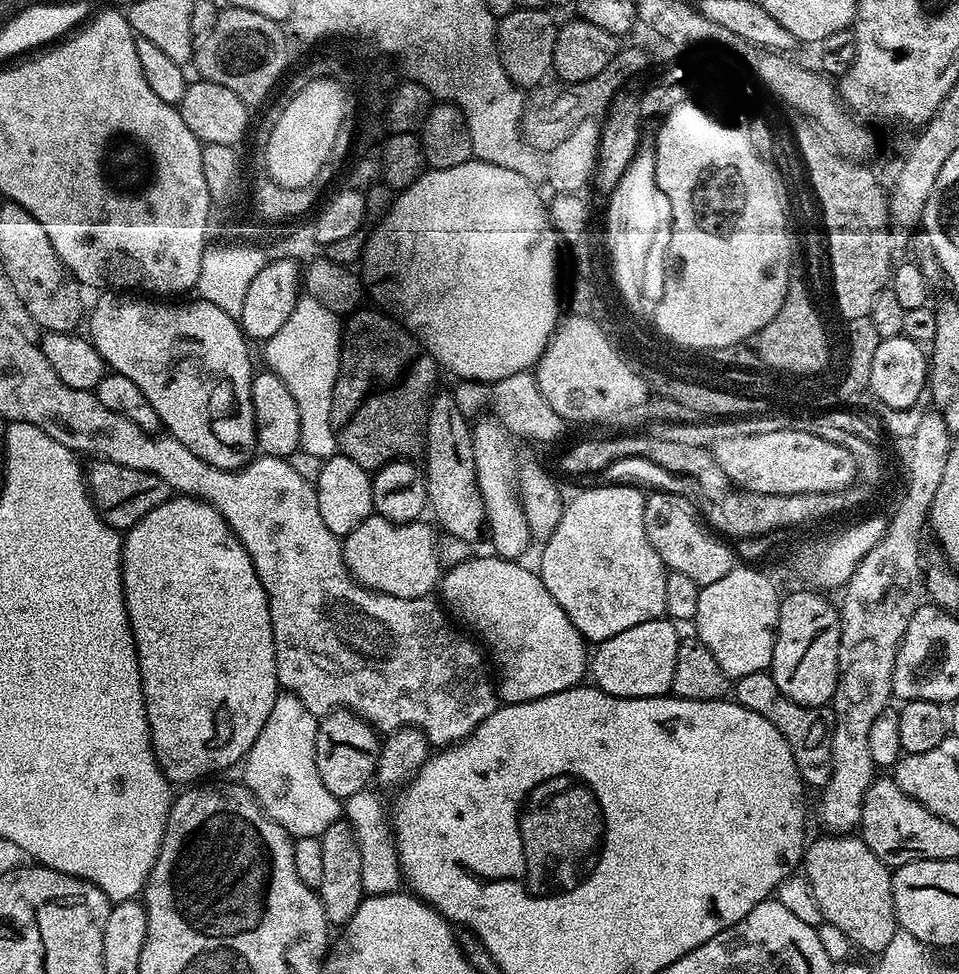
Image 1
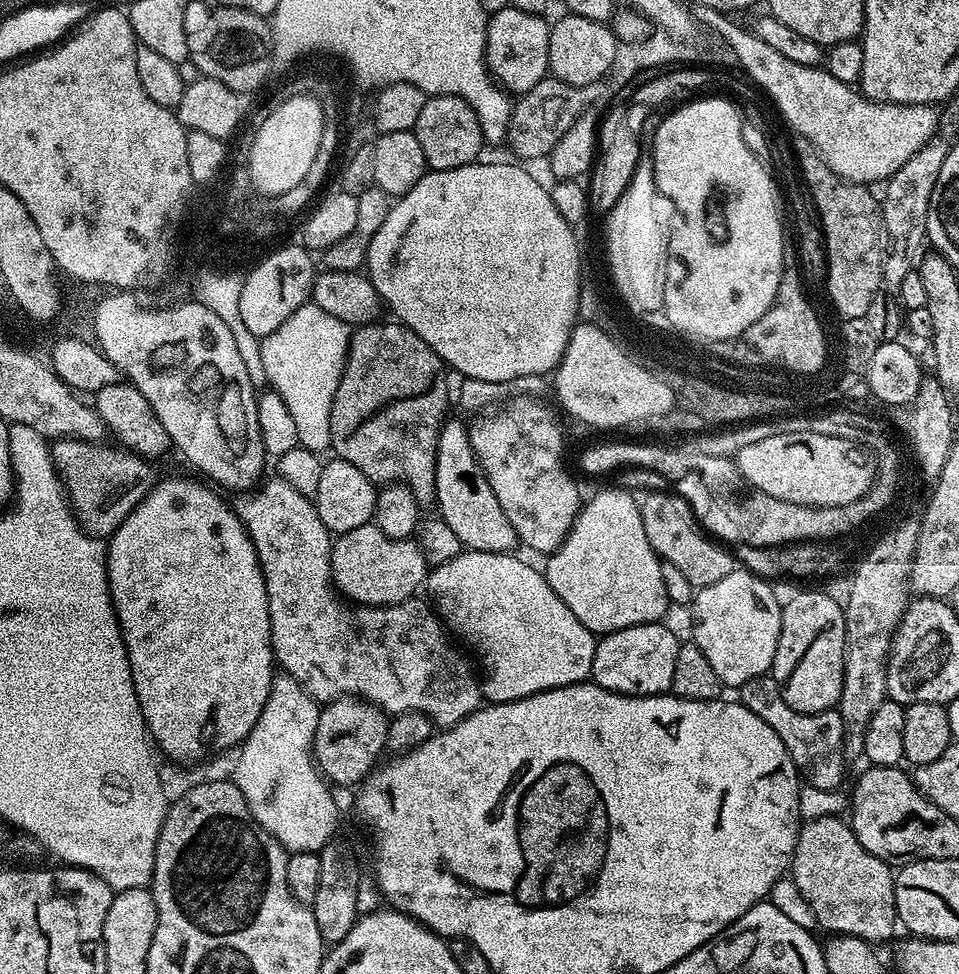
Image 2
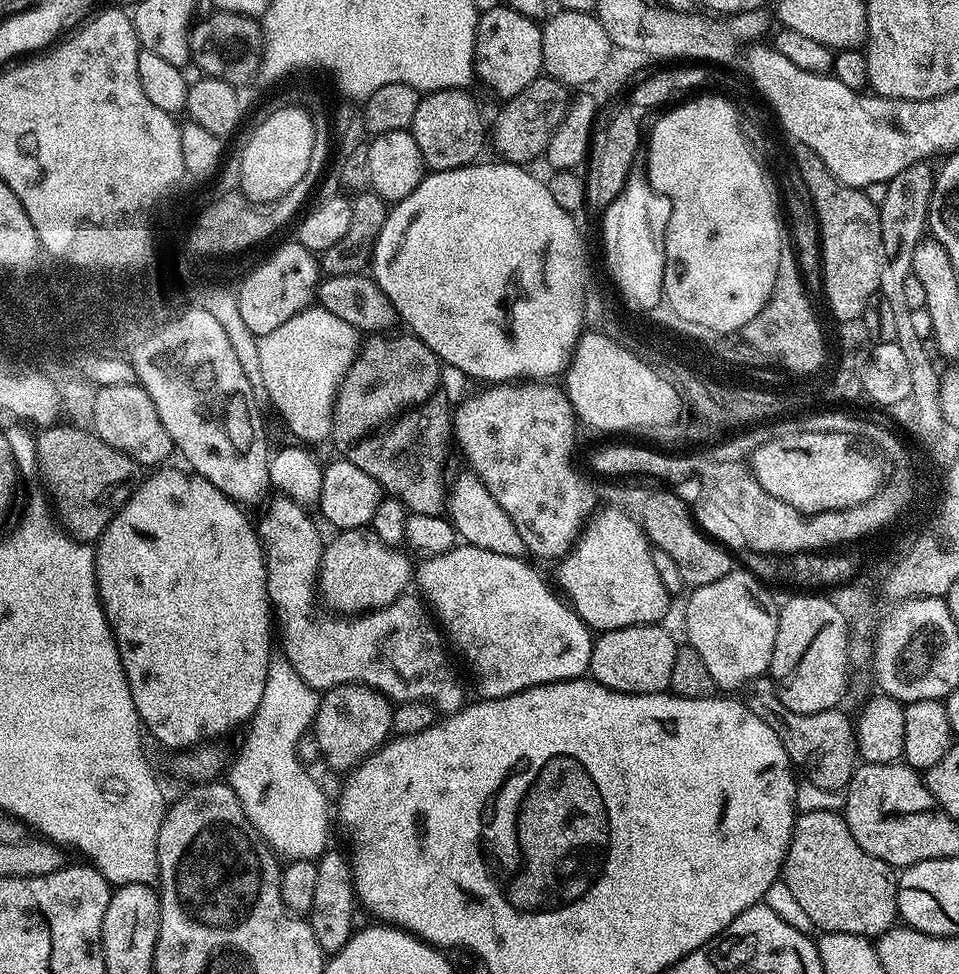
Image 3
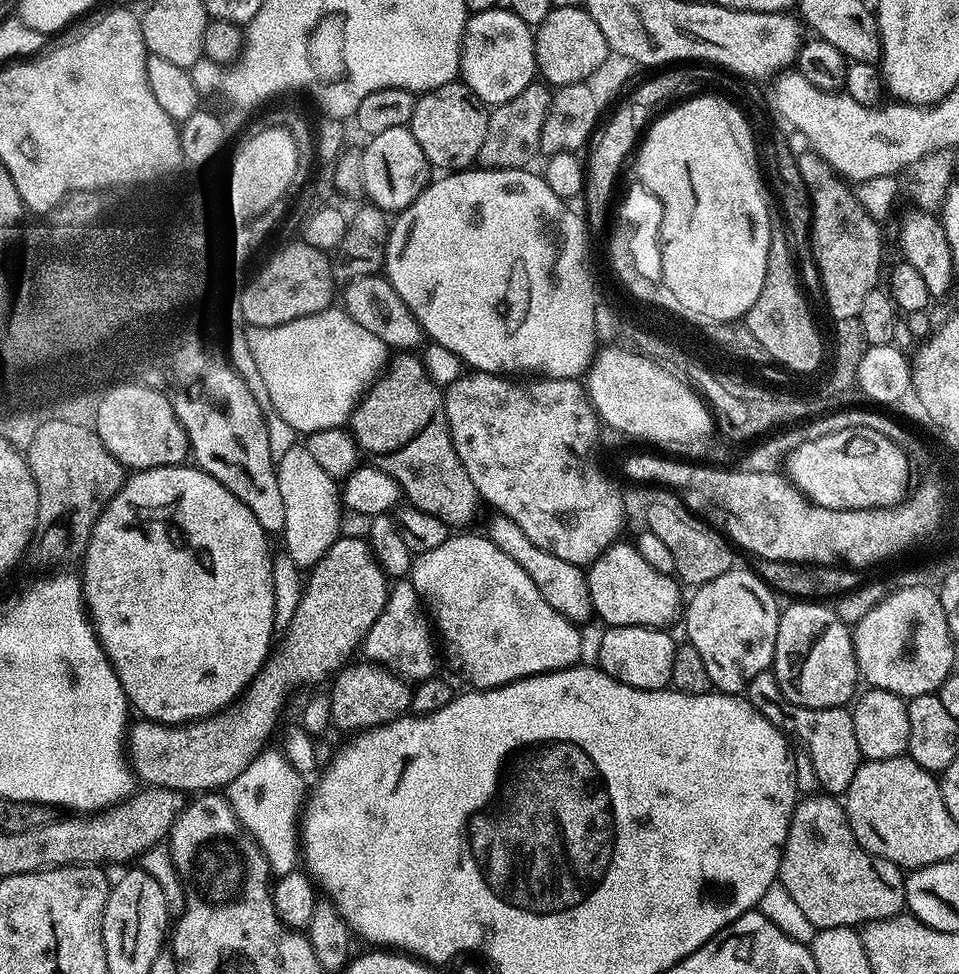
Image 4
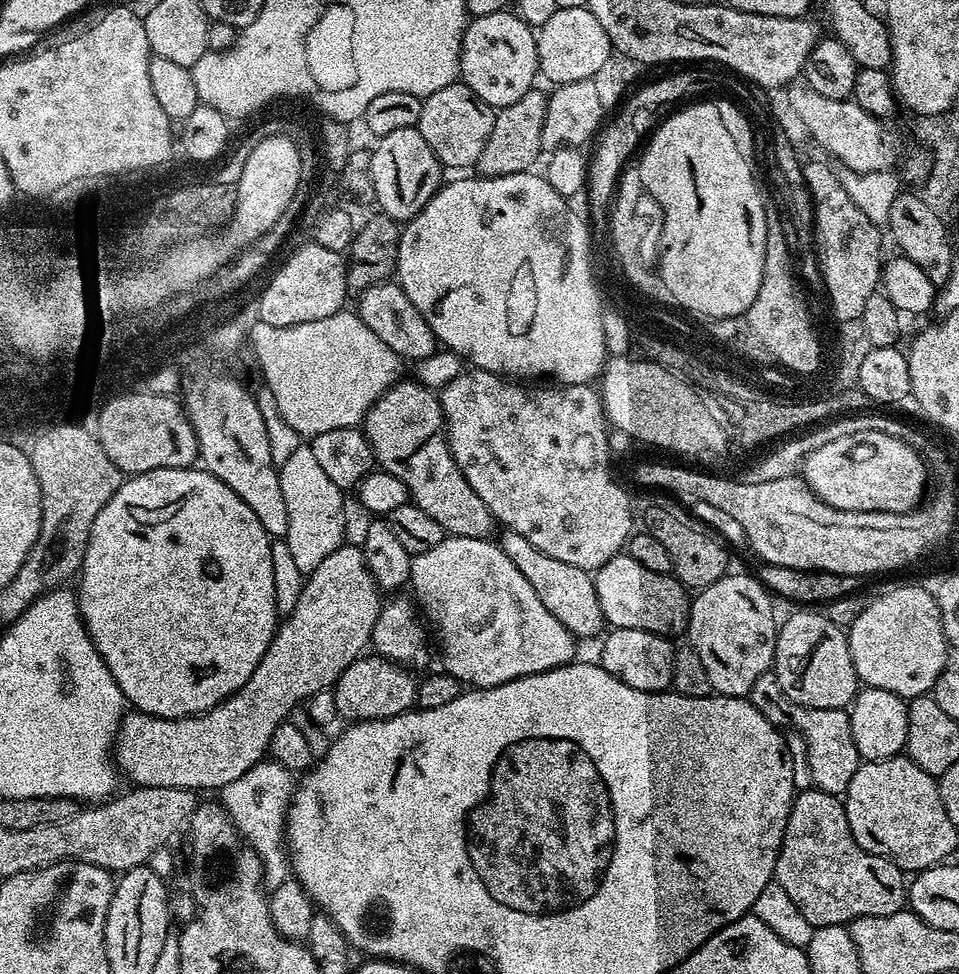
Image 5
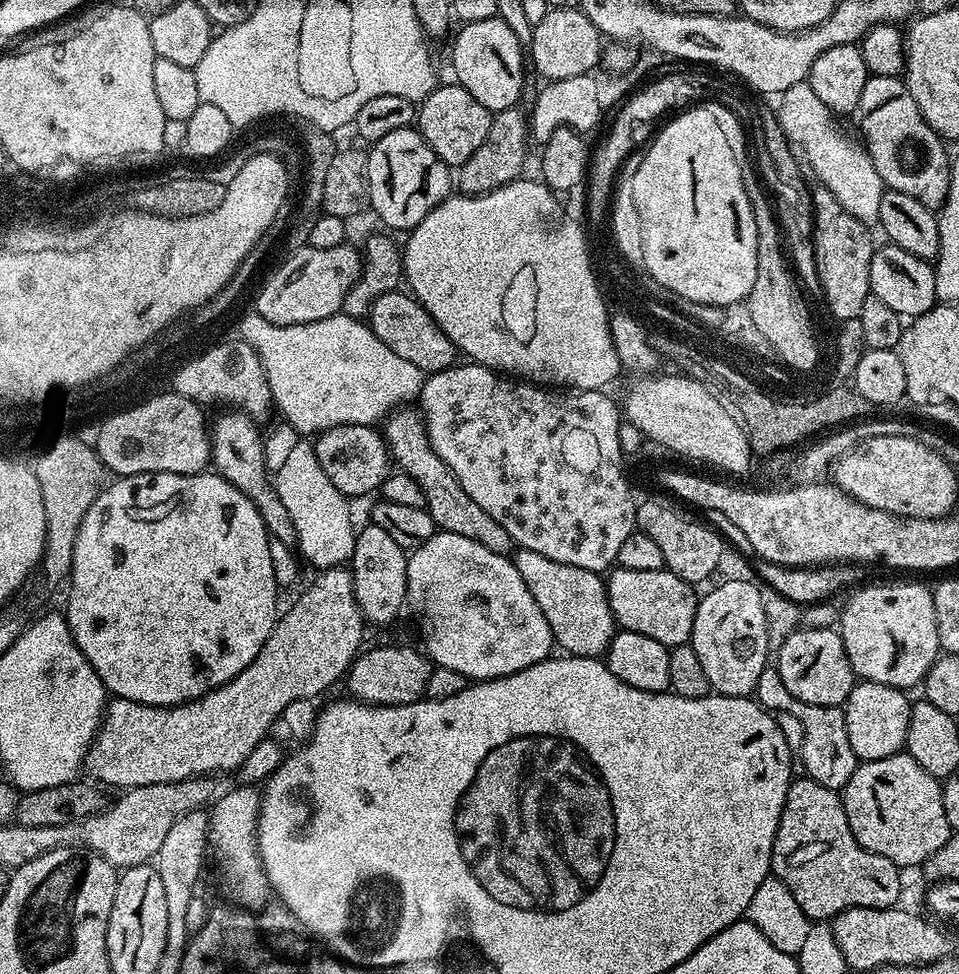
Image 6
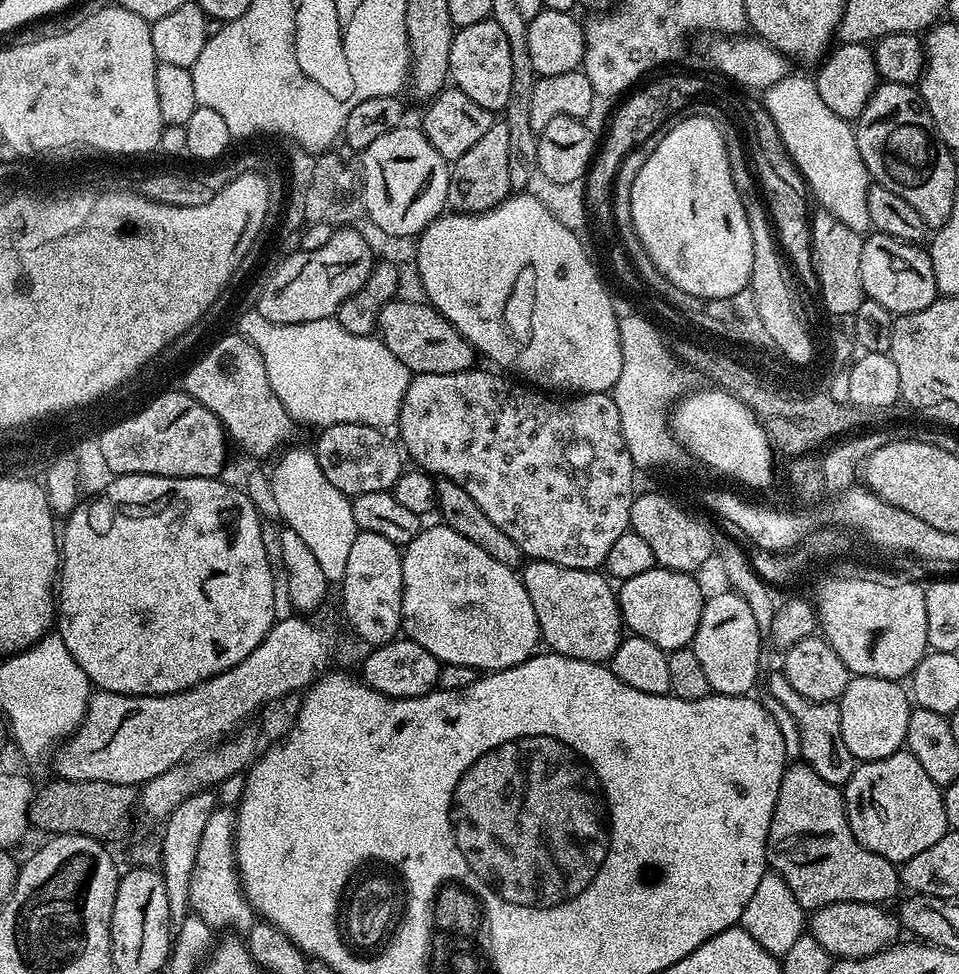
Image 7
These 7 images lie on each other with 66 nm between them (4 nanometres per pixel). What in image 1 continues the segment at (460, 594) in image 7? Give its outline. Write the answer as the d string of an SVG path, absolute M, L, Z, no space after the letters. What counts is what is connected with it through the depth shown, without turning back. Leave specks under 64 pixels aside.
M495 554L487 555L473 555L466 563L447 569L441 575L438 596L443 607L453 617L456 615L469 628L469 633L477 632L480 635L479 643L486 649L491 663L492 660L496 663L499 699L504 704L521 704L577 687L583 681L580 679L583 676L585 679L589 671L590 648L574 626L574 622L566 618L566 610L562 610L562 606L554 602L554 594L546 590L546 586L533 569L531 572L530 569L523 568L523 563L504 560Z

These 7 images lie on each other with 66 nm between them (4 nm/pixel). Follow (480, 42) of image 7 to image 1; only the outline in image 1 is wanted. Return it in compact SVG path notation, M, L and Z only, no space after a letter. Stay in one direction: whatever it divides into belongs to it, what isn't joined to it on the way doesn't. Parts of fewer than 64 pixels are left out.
M516 8L510 14L499 17L496 25L496 48L500 52L500 61L506 74L512 79L513 84L521 90L532 90L543 85L544 80L553 71L552 59L554 58L554 42L558 31L558 20L544 8Z

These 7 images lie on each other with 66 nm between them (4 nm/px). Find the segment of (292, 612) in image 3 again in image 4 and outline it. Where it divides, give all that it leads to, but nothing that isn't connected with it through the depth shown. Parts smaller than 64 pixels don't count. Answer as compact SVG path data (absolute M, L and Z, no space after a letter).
M404 578L391 589L384 613L364 635L363 659L392 672L405 682L421 682L433 679L436 672L436 644L432 641L434 628L430 623L420 595L414 590L411 579Z

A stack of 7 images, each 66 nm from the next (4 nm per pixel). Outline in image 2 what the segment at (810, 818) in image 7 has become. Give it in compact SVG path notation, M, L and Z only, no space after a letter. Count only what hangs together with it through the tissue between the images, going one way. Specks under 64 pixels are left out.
M836 816L805 819L792 855L790 877L809 903L817 925L828 934L857 936L880 946L898 929L894 868L883 856L875 856L858 842L851 823Z

